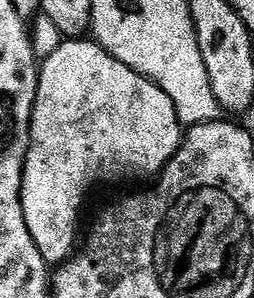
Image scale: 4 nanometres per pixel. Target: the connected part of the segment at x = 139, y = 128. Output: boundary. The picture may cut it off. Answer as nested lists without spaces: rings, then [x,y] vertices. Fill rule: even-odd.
[[[65,40],[62,43],[39,66],[37,99],[33,105],[29,151],[21,185],[23,220],[27,220],[27,232],[31,232],[31,240],[35,240],[47,264],[65,262],[74,253],[79,242],[77,225],[81,222],[85,197],[100,178],[105,182],[113,182],[116,178],[152,179],[173,159],[183,137],[175,104],[163,88],[115,60],[96,41]]]

